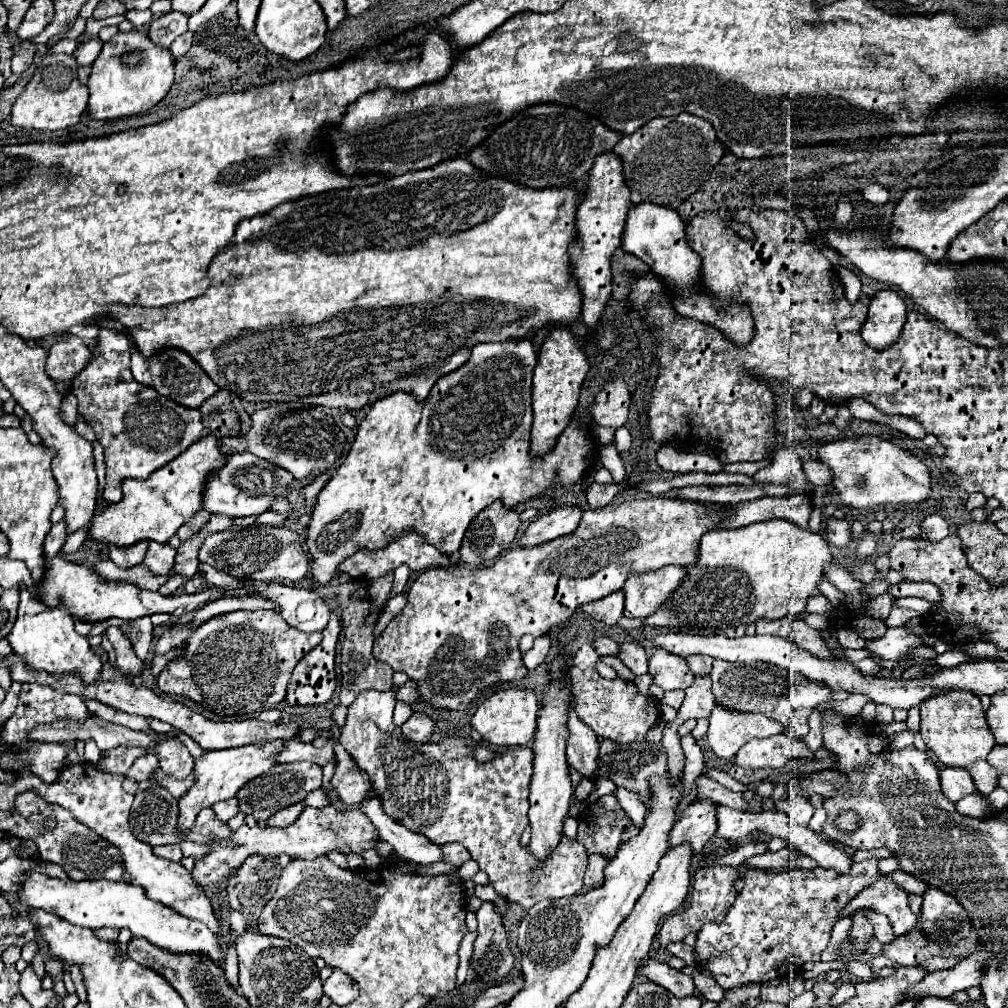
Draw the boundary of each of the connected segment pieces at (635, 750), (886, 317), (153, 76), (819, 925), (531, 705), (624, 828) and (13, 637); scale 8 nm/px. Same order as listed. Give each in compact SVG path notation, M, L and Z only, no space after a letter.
M603 740L601 742L601 750L599 750L599 770L597 770L597 780L601 778L609 778L613 780L619 788L627 788L633 790L637 794L641 794L643 802L647 804L647 800L651 798L651 790L649 790L649 778L651 776L663 776L667 774L667 754L659 744L649 744L649 742L633 742L633 744L615 744L611 740Z
M883 290L875 294L875 298L871 298L869 314L861 330L863 340L875 350L885 350L893 346L903 330L905 314L907 308L897 292Z
M129 30L105 42L89 76L89 114L97 120L135 116L159 104L175 78L175 60L167 48L157 46L145 32Z
M863 860L859 864L853 864L847 874L839 874L835 870L827 870L821 866L815 866L811 870L803 868L789 868L781 872L767 872L757 868L747 868L743 876L743 890L737 894L737 900L733 902L731 910L727 912L727 918L723 922L705 924L697 932L697 962L701 968L705 968L715 982L723 990L731 990L743 984L763 984L769 980L775 980L779 976L779 966L785 962L797 962L805 964L809 960L819 960L821 952L827 948L831 940L831 930L835 922L841 918L841 910L867 886L879 880L877 872L877 860Z
M501 690L487 698L475 712L471 726L495 746L525 746L531 742L537 728L537 696L529 690Z
M614 794L589 804L579 816L577 842L581 842L589 854L601 854L615 858L621 842L637 836L639 828L629 820Z
M21 588L21 604L17 622L7 636L15 654L19 654L33 670L45 670L55 678L63 678L71 672L81 676L83 684L99 682L99 674L103 670L101 658L91 652L91 646L85 636L77 634L73 628L73 620L69 618L63 606L49 608L41 600L37 600L29 590Z

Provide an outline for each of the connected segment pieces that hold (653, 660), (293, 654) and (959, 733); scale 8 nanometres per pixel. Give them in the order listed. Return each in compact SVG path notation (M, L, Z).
M655 648L649 658L649 674L653 684L661 686L663 690L687 690L695 680L681 656L659 648Z
M237 610L221 616L213 616L211 620L203 622L187 640L185 648L179 658L171 660L165 670L157 678L157 686L165 694L185 696L195 704L219 714L219 716L237 716L237 714L251 714L269 708L277 708L279 702L285 700L287 682L295 664L311 652L321 642L321 632L305 634L299 632L283 620L279 612L273 610Z
M951 692L951 694L935 696L923 702L921 704L921 736L927 748L937 756L941 764L965 768L975 780L975 786L981 794L987 796L993 792L993 788L997 786L999 772L987 762L987 754L995 746L995 740L991 738L991 730L987 730L985 710L981 708L981 702L975 694Z

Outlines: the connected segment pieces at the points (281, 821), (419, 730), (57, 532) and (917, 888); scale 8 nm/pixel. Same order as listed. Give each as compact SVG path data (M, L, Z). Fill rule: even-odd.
M299 802L299 804L295 804L295 806L289 806L289 808L283 808L283 810L275 812L275 814L267 820L267 826L281 826L281 828L291 826L291 822L295 822L295 820L299 818L299 814L303 812L303 808L305 808L303 802Z
M413 714L403 726L403 734L413 742L429 742L435 734L435 722L425 714Z
M57 522L53 524L53 528L49 530L47 538L45 538L45 544L43 544L43 556L45 558L53 558L55 554L59 554L61 546L65 544L65 538L67 538L67 532L65 532L65 522Z
M895 870L895 872L891 872L889 876L887 876L897 888L901 888L901 890L905 890L905 892L909 892L909 894L923 894L925 892L925 884L923 882L919 882L917 878L913 878L911 874L905 874L903 870Z

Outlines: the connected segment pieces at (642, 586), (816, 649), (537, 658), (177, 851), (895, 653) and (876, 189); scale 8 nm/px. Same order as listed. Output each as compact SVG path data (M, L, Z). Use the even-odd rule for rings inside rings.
M665 566L659 570L649 570L643 574L631 574L625 582L625 616L627 618L645 618L653 614L681 584L685 578L683 568Z
M795 620L795 622L793 622L791 638L793 638L801 648L805 648L807 652L815 654L817 658L829 658L829 660L835 660L835 656L827 650L823 638L819 636L819 632L813 630L811 626L807 626L803 620Z
M547 636L535 638L535 646L529 652L525 652L525 658L523 658L527 670L535 670L539 664L545 662L545 656L549 652L549 646L551 646L551 640Z
M169 844L169 846L157 846L157 848L153 848L153 852L157 854L157 856L161 856L161 858L165 858L165 860L175 860L175 862L179 862L181 860L181 848L179 848L179 844Z
M889 628L883 638L867 644L867 650L889 660L907 660L907 652L913 646L921 646L921 638L911 636L911 630L905 628Z
M861 182L861 192L865 200L871 204L885 204L889 200L889 192L883 186L873 184L873 182Z

